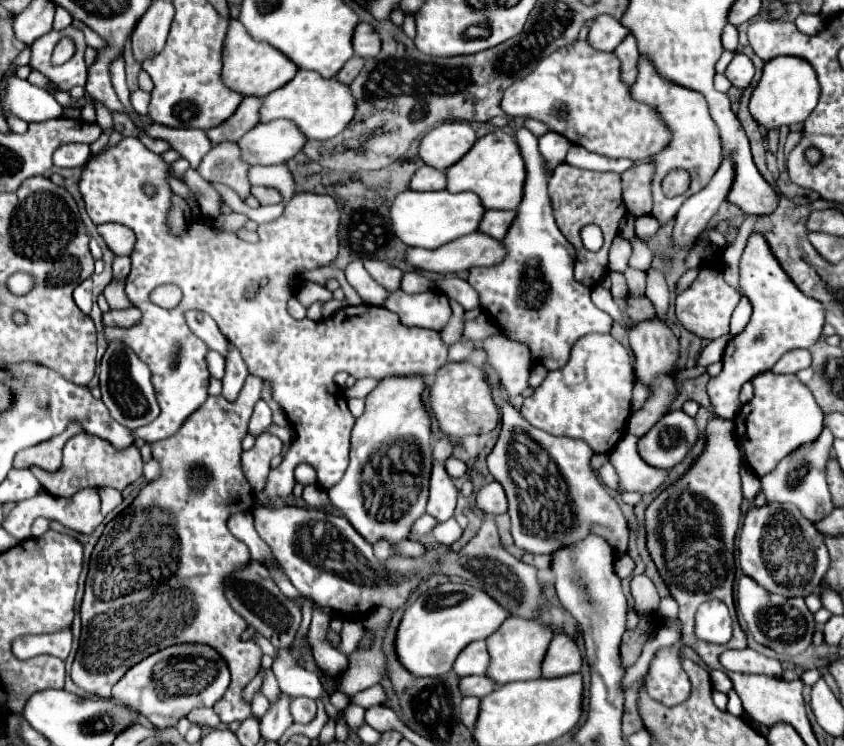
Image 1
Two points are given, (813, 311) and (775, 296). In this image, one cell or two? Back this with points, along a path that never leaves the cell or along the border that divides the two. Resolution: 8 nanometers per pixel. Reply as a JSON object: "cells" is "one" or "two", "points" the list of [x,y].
{"cells":"one","points":[[810,310]]}

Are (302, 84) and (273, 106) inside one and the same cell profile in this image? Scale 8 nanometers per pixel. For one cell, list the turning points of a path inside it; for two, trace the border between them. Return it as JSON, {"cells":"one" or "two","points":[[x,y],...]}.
{"cells":"one","points":[[287,94]]}

